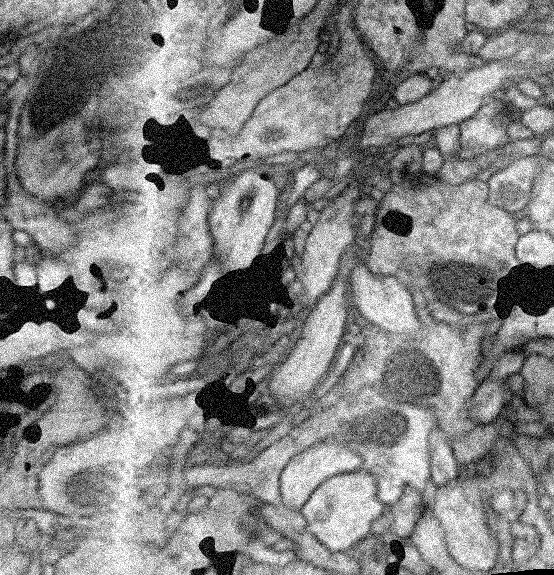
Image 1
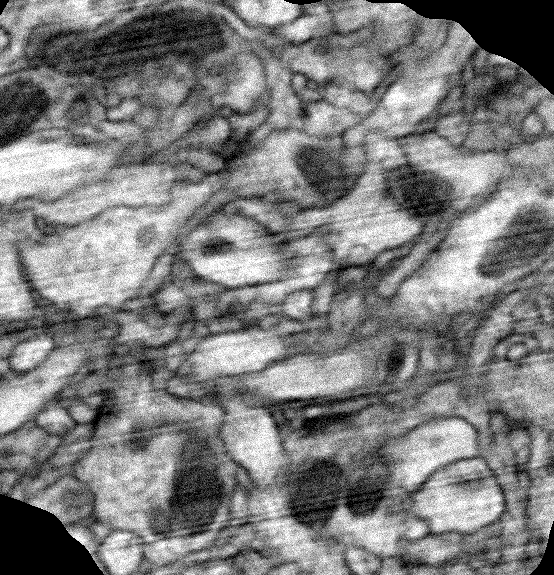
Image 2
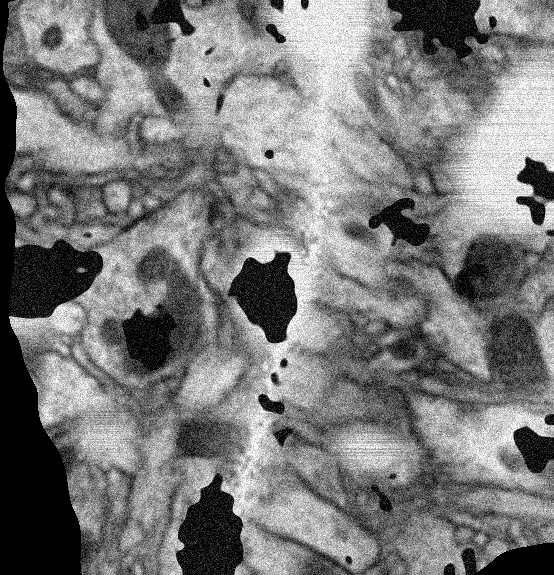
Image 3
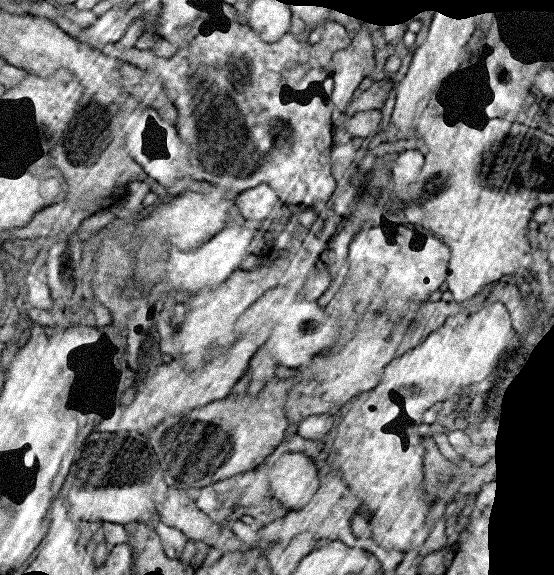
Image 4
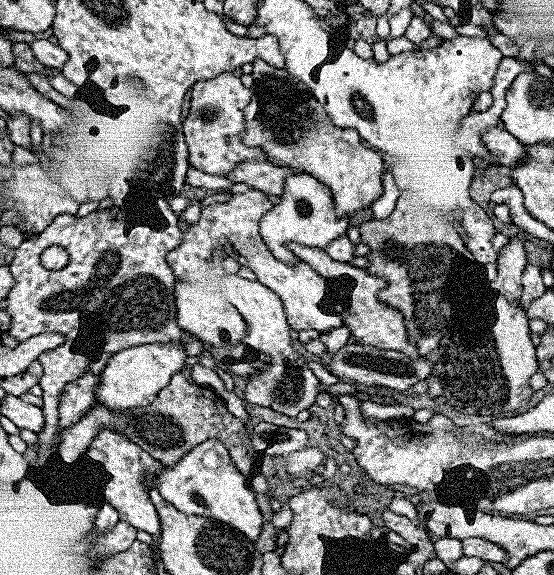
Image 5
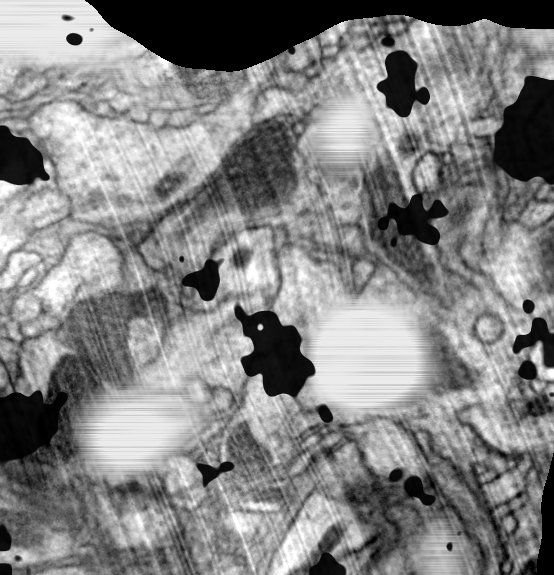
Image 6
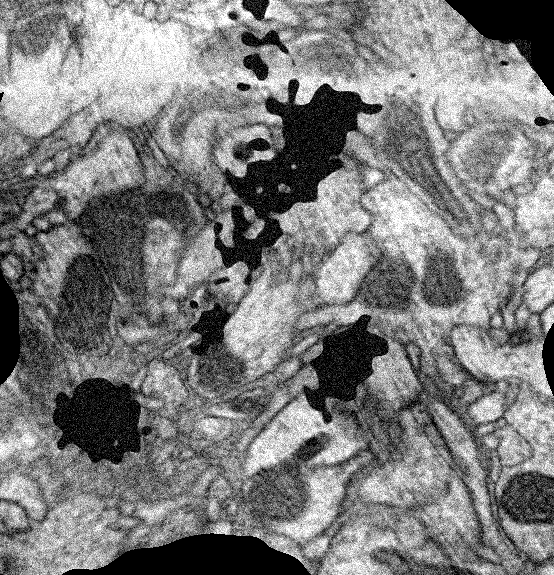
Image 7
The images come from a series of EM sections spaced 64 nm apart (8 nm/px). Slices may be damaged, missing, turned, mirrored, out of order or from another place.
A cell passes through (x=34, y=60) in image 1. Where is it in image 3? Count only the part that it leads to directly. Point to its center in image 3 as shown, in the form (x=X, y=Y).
(x=515, y=55)

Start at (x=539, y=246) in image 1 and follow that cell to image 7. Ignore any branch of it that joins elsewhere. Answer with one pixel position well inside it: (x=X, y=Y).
(x=544, y=287)

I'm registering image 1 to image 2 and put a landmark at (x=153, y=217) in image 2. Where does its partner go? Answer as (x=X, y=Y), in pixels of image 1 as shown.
(x=251, y=134)

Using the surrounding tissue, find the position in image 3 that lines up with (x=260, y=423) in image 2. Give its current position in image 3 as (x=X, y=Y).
(x=230, y=362)

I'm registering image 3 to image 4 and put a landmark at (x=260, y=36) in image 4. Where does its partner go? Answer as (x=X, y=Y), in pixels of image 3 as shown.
(x=83, y=319)

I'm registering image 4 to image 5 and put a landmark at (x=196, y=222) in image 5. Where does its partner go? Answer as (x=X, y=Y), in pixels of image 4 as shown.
(x=300, y=222)

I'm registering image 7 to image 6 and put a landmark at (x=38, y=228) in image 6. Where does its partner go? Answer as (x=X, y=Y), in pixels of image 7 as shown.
(x=72, y=111)

